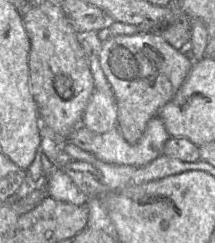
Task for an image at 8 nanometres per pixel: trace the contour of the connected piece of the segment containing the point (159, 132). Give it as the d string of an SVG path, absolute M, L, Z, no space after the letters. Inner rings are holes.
M159 117L151 118L136 144L129 144L119 128L96 135L92 154L100 161L115 165L142 167L163 155L163 147L170 138Z

